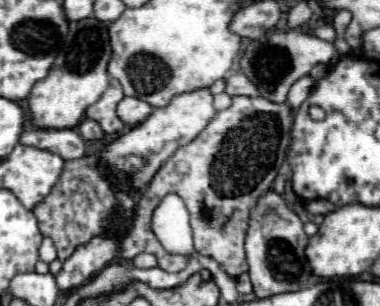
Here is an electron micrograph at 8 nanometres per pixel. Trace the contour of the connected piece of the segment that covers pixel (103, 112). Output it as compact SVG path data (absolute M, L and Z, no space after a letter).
M110 79L110 87L106 89L106 93L100 97L98 103L90 105L86 109L86 117L94 119L100 127L110 127L112 133L120 131L124 127L124 123L120 121L120 117L116 115L116 105L124 99L122 93L122 85L116 79Z

